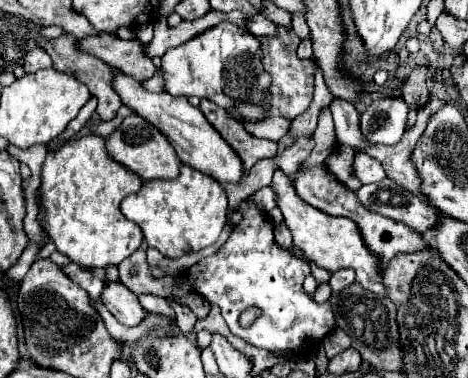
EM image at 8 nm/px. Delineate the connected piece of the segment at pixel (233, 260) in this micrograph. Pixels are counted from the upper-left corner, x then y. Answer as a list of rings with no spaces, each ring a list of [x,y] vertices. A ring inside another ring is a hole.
[[[243,199],[237,211],[243,213],[243,219],[233,225],[229,239],[215,255],[201,259],[187,269],[187,283],[191,285],[193,277],[193,289],[211,305],[221,309],[221,315],[233,335],[267,351],[301,353],[303,345],[321,341],[335,327],[333,309],[329,303],[317,305],[305,295],[301,285],[311,273],[309,261],[275,245],[273,225],[267,215],[251,199]],[[249,307],[257,307],[261,315],[253,321],[253,325],[241,327],[239,315]]]

